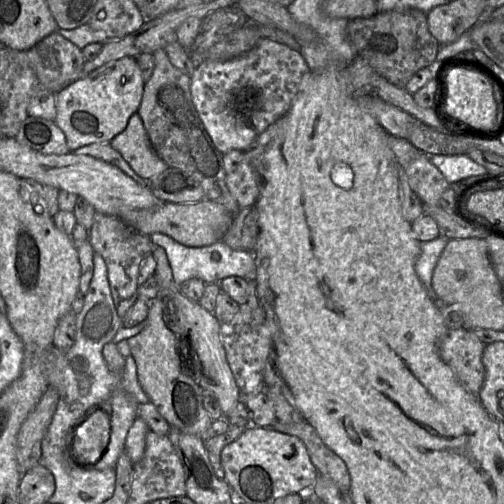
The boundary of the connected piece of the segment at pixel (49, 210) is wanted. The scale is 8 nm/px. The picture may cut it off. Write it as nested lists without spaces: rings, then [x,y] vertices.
[[[31,179],[20,180],[20,195],[30,202],[37,214],[45,213],[53,217],[59,210],[57,188],[41,184]]]

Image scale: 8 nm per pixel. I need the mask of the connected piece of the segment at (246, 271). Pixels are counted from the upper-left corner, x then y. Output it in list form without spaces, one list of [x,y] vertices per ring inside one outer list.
[[[160,232],[151,234],[150,238],[153,244],[164,248],[166,251],[174,281],[178,286],[192,278],[201,279],[206,284],[219,283],[222,279],[231,276],[238,276],[253,283],[255,282],[256,263],[252,251],[232,249],[223,241],[219,241],[210,246],[188,247]]]

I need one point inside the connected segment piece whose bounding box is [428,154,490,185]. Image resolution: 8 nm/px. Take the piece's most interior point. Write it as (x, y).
(454, 168)

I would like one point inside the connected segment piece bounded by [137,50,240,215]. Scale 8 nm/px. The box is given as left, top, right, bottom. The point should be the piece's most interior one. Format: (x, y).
(174, 128)

